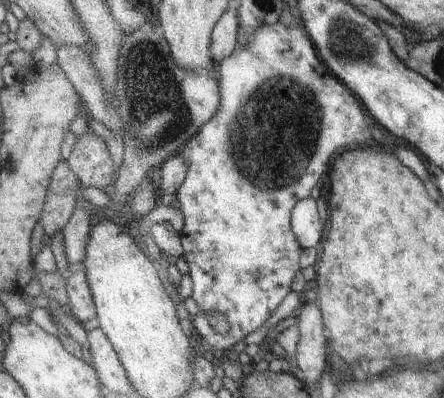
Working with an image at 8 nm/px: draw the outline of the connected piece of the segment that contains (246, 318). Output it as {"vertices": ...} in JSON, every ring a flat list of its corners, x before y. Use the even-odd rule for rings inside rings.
{"vertices":[[273,22,258,28,250,43,244,47,238,47,235,54,224,58,218,64,215,73,219,78,220,95,222,101,219,105,219,111,200,130,196,137,188,142,188,146,182,152,182,156,187,161,187,177,183,182,182,188,178,191,176,198,180,201,180,210,184,216,184,226,179,233,182,248,184,250,183,258,189,265,189,272,194,283,192,299,196,301,200,312,194,318,194,327,200,333,206,344,215,352,222,354,228,352,228,348,233,348,236,342,240,342,242,338,246,338,250,332,254,332,256,328,262,327,262,324,273,316,274,311,284,298,290,292,294,274,298,272,298,258,302,254,299,239,296,238,295,231,292,230,291,213,294,212,295,206,299,201,310,194,310,190,314,188,314,184,320,180,320,176,328,170,328,160,332,154,336,154,336,150,348,150,348,148,364,149,372,140,372,132,370,132,370,124,366,122,366,116,362,114,362,108,358,106,356,98,326,70,326,66,318,60,314,48,312,48,311,38,304,34,302,24,285,27,280,22],[212,312,220,312,226,320,228,320,228,332,220,334,216,332,210,322,208,322,208,314]]}

